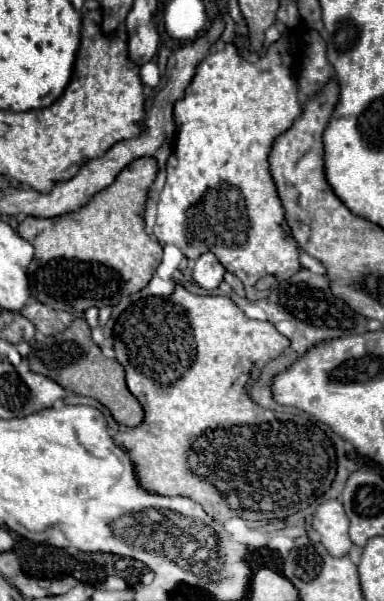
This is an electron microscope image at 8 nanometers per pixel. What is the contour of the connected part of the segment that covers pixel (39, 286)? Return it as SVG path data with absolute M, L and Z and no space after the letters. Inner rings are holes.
M141 157L141 159L133 161L133 163L129 163L129 167L125 167L125 169L119 173L119 177L115 179L113 185L109 185L107 189L103 189L101 193L97 193L97 195L95 195L85 207L81 207L79 211L67 213L67 215L61 215L61 217L53 217L53 219L27 217L27 219L23 219L23 221L19 223L19 229L17 229L19 235L35 247L35 257L33 257L33 261L31 261L31 265L29 265L29 283L31 283L33 295L35 295L41 303L45 303L45 305L49 305L49 307L53 307L53 309L57 309L57 311L69 311L69 313L79 311L79 313L81 313L81 311L85 311L85 309L89 309L89 307L115 305L115 299L123 297L125 293L131 295L131 293L137 293L137 291L141 291L141 289L147 287L147 283L151 281L151 277L153 277L153 273L155 273L155 269L159 267L161 257L163 257L163 247L159 245L159 241L151 239L151 237L145 233L145 219L143 219L143 215L141 215L141 213L145 211L147 193L149 193L149 189L151 189L151 185L153 185L155 177L157 177L157 161L155 161L153 157Z

